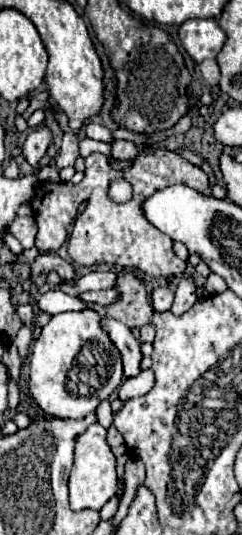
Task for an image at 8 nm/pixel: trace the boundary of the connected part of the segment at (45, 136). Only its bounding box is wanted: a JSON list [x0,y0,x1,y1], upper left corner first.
[23,124,53,172]

